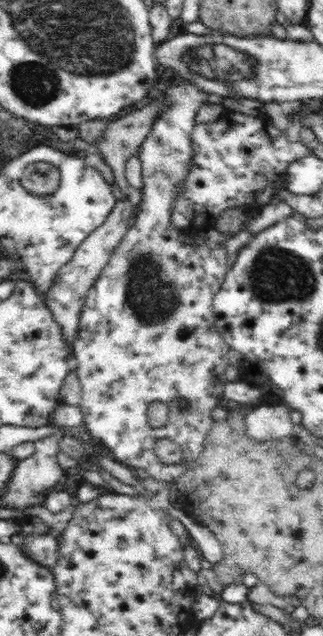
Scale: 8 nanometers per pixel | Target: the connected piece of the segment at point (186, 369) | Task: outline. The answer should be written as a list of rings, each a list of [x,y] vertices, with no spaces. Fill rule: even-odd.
[[[181,80],[181,83],[175,84],[172,88],[167,88],[166,92],[162,94],[162,99],[165,100],[165,107],[161,110],[161,113],[157,116],[154,126],[144,143],[138,150],[140,161],[142,161],[142,177],[144,188],[142,189],[142,202],[133,208],[135,212],[135,225],[128,230],[124,235],[124,238],[120,240],[120,244],[117,244],[112,252],[112,257],[108,265],[102,270],[100,277],[96,279],[88,290],[84,307],[80,314],[80,320],[78,322],[78,333],[76,334],[76,340],[72,342],[73,355],[77,360],[76,374],[80,383],[82,383],[82,399],[83,401],[79,405],[79,409],[83,414],[83,422],[85,423],[87,431],[94,437],[98,438],[106,448],[108,448],[111,454],[114,454],[116,460],[123,463],[126,466],[132,466],[132,468],[143,468],[149,473],[149,476],[153,476],[160,482],[173,482],[178,477],[182,476],[183,472],[190,468],[189,464],[197,457],[200,456],[202,449],[204,448],[205,438],[207,437],[210,427],[215,423],[213,420],[212,411],[224,402],[224,386],[228,380],[225,375],[225,368],[229,365],[228,352],[230,352],[231,346],[224,340],[220,331],[216,328],[215,313],[213,310],[213,298],[216,296],[216,292],[220,290],[226,273],[230,270],[228,265],[228,254],[226,253],[223,244],[234,234],[222,234],[218,232],[213,226],[207,231],[193,232],[192,230],[176,230],[176,227],[171,223],[171,210],[172,205],[178,200],[178,194],[182,192],[182,186],[188,170],[190,170],[190,162],[192,162],[192,156],[194,156],[194,150],[192,149],[192,132],[196,127],[196,112],[202,108],[202,105],[206,103],[208,93],[205,93],[202,88],[197,87],[192,81]],[[182,233],[188,235],[190,238],[194,236],[203,237],[195,243],[184,243]],[[153,402],[162,402],[168,405],[169,419],[166,425],[162,428],[154,429],[148,424],[146,418],[146,410],[148,406]],[[186,402],[188,409],[182,409],[180,404]],[[162,438],[169,438],[172,442],[181,448],[182,460],[180,464],[166,464],[166,462],[160,461],[158,454],[154,448],[156,440]]]

